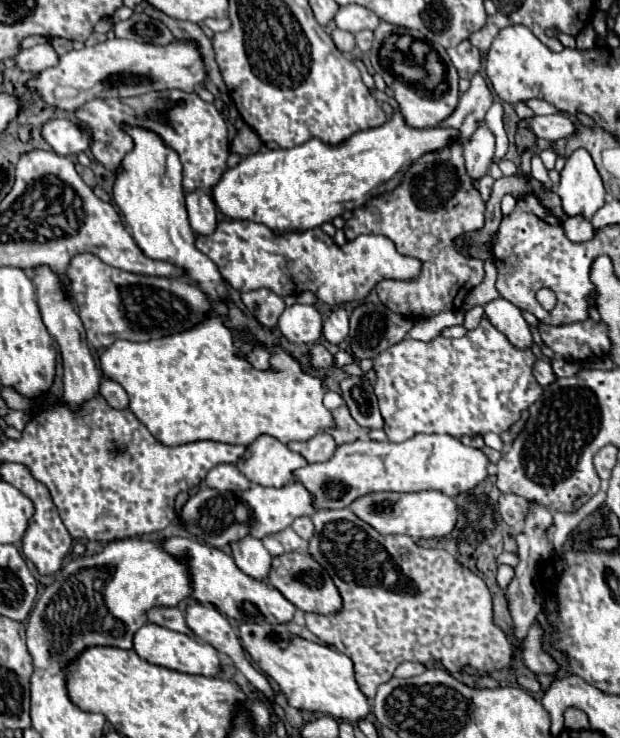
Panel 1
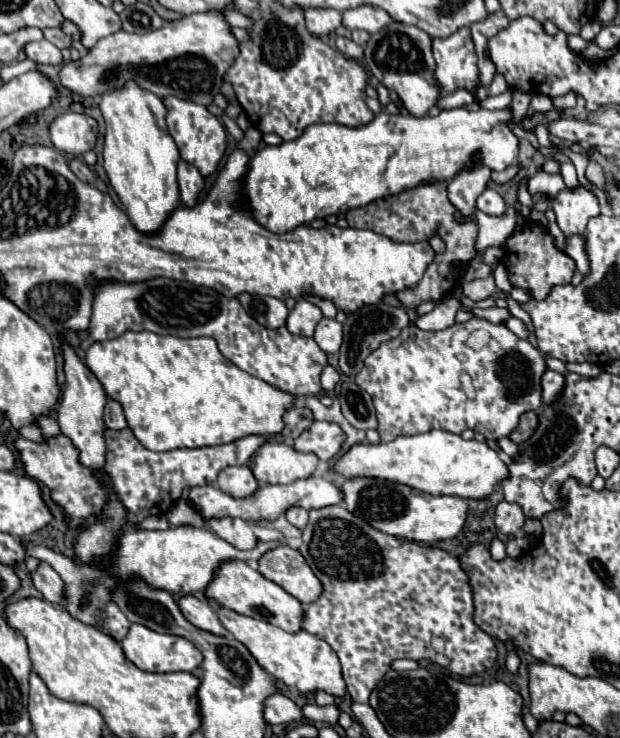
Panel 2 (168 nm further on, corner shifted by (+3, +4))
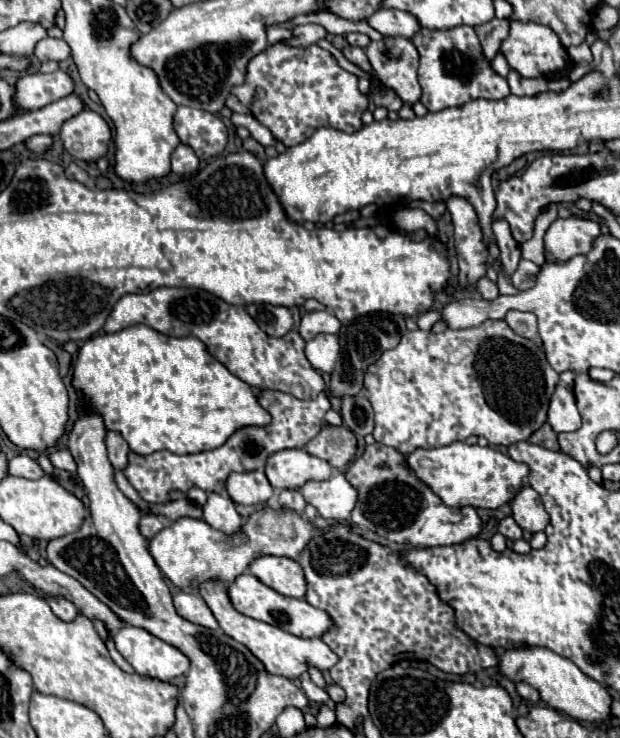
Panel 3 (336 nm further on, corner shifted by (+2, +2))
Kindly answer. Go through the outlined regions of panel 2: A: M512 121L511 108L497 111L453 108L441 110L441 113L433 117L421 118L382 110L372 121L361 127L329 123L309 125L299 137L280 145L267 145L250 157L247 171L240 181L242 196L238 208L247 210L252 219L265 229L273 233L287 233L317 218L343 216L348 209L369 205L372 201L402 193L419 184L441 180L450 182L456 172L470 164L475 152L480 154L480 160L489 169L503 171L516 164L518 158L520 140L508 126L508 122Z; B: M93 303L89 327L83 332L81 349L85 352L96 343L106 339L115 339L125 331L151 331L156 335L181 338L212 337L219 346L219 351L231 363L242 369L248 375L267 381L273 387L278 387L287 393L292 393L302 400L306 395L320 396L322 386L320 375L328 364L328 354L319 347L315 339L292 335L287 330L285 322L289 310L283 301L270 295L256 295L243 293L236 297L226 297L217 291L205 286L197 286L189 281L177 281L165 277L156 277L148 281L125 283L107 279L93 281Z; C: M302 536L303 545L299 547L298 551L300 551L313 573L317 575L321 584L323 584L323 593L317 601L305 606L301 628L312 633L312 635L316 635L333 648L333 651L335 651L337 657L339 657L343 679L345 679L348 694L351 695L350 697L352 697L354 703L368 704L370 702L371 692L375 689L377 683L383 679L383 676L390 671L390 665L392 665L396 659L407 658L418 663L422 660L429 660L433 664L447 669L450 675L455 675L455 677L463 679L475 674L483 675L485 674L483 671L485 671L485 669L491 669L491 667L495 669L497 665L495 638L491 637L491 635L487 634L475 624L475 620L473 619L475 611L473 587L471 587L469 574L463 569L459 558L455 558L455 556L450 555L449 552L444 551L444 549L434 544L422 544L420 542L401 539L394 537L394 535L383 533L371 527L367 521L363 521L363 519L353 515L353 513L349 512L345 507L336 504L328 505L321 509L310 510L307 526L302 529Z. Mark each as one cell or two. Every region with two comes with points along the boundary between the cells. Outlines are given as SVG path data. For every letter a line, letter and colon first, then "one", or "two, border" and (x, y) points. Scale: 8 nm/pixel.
A: one
B: two, border (237, 298), (242, 308), (261, 324), (270, 329), (281, 325), (284, 326)
C: one

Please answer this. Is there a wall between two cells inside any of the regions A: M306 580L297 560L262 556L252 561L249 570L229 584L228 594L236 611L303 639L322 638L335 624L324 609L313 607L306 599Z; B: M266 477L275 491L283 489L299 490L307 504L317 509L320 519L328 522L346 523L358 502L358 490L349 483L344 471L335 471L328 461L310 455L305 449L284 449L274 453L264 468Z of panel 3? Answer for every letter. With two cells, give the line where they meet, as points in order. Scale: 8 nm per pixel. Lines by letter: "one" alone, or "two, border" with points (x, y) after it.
A: two, border (248, 571), (281, 594), (302, 598)
B: two, border (336, 472), (325, 480), (308, 480), (299, 490)

